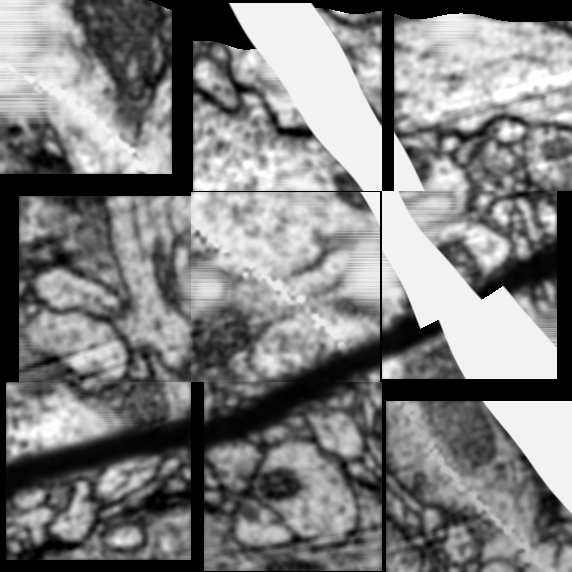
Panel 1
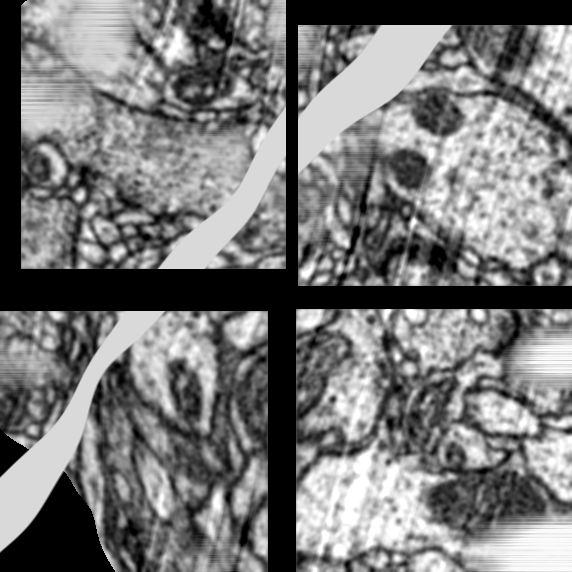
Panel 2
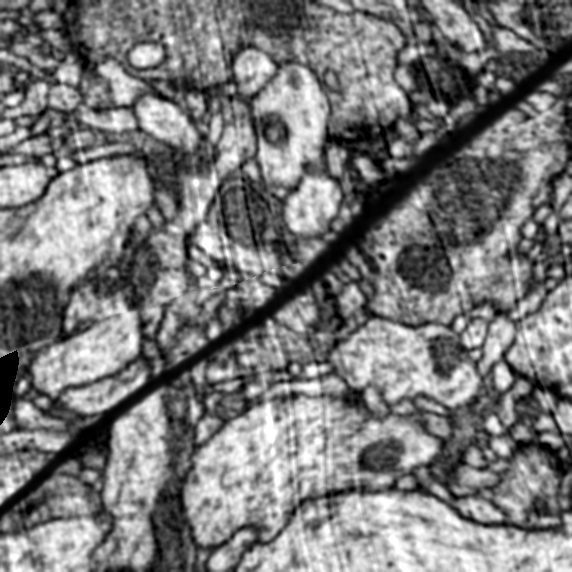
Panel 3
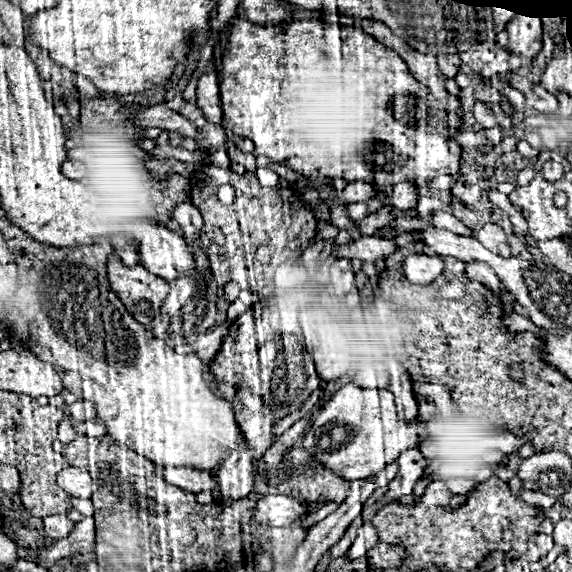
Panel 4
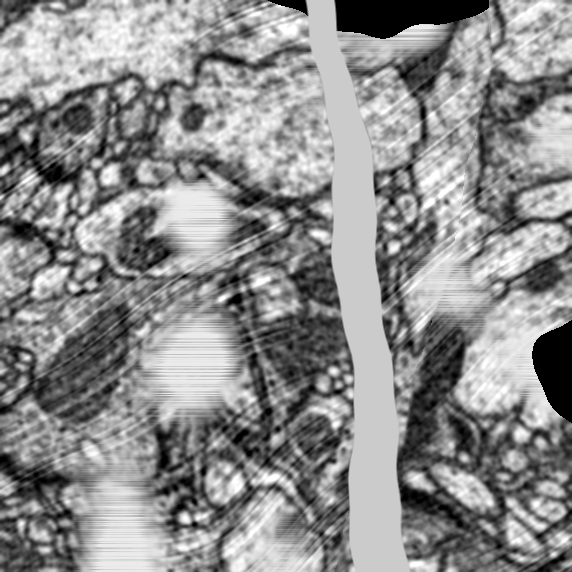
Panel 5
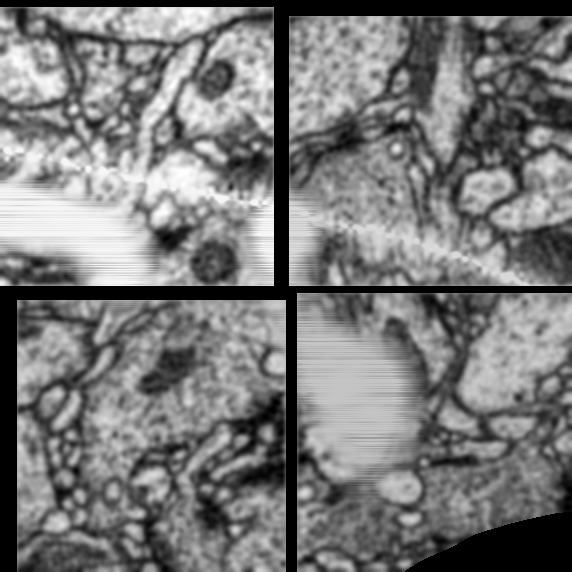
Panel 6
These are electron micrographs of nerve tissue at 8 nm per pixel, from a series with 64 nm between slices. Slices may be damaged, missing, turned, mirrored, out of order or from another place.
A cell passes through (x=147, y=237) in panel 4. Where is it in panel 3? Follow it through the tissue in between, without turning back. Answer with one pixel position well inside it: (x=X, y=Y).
(x=110, y=393)

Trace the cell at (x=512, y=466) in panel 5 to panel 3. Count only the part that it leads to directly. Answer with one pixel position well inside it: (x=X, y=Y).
(x=78, y=140)

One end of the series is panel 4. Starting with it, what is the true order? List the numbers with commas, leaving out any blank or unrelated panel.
4, 2, 6, 3, 1, 5

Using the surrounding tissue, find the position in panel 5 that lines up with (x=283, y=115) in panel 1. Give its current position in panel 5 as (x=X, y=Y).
(x=249, y=55)

